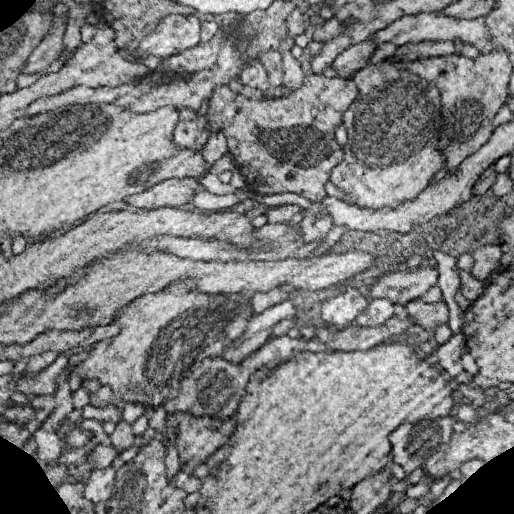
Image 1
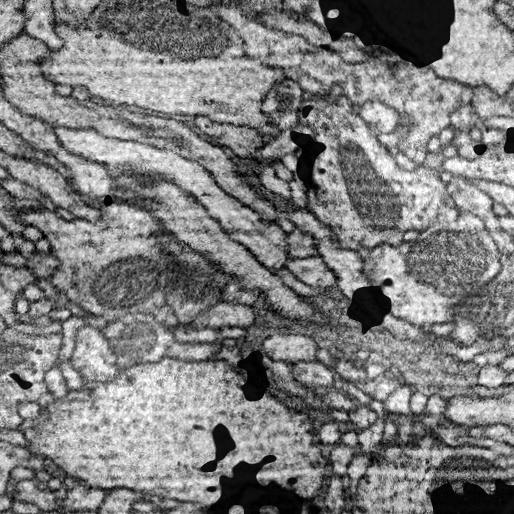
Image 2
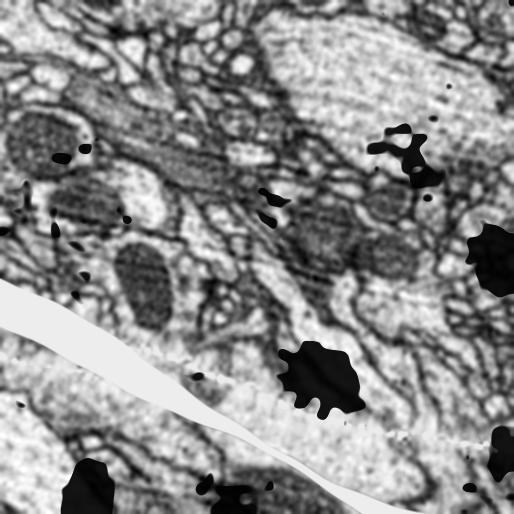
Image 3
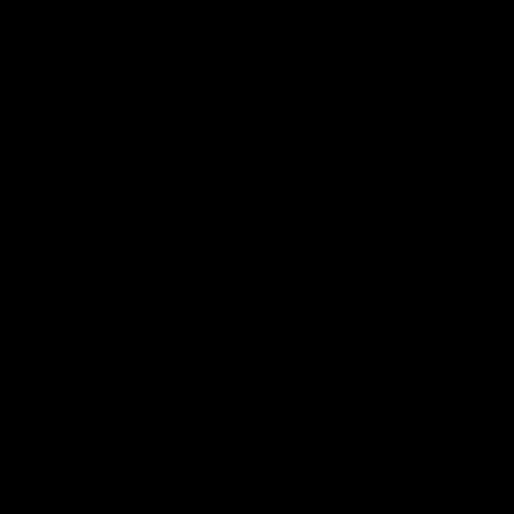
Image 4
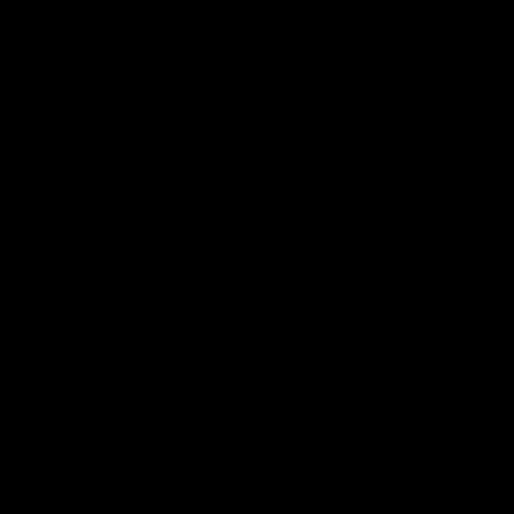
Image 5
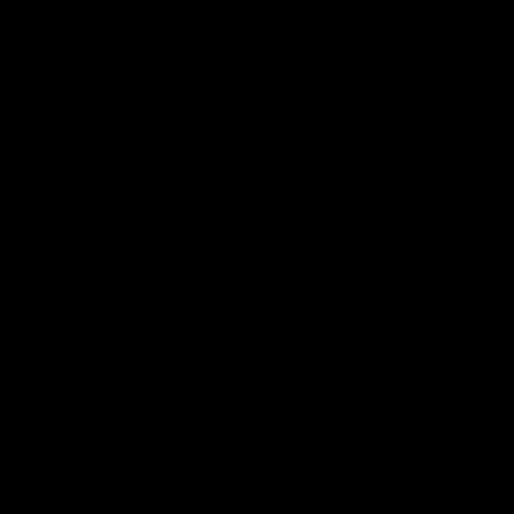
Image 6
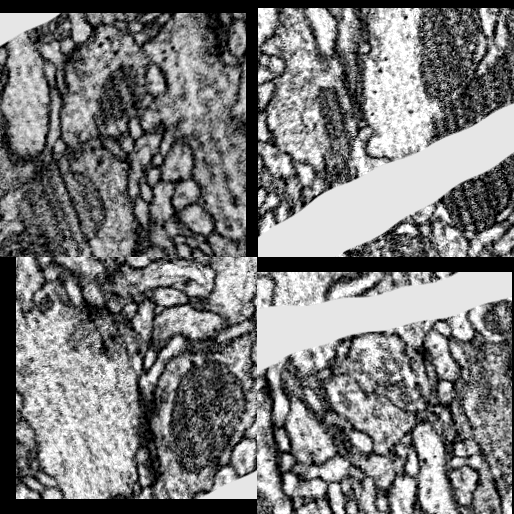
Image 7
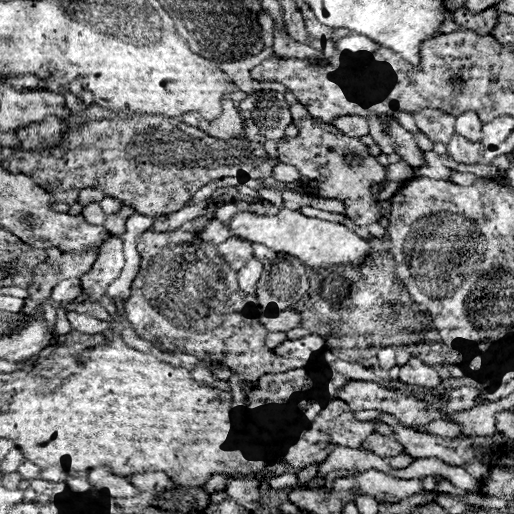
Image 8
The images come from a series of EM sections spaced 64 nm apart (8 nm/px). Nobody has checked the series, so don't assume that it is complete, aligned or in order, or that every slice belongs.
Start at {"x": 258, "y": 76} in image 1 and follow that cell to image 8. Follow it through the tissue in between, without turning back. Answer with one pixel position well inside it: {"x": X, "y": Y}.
{"x": 352, "y": 126}

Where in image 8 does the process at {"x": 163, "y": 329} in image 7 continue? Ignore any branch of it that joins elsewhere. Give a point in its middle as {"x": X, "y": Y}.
{"x": 107, "y": 269}

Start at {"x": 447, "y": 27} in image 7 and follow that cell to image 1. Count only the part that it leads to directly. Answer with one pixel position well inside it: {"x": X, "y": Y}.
{"x": 50, "y": 170}

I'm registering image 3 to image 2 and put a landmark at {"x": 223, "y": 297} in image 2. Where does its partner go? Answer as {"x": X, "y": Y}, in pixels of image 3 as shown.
{"x": 301, "y": 212}

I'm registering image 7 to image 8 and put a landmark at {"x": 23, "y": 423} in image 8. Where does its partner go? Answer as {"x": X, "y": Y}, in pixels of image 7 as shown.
{"x": 29, "y": 330}

